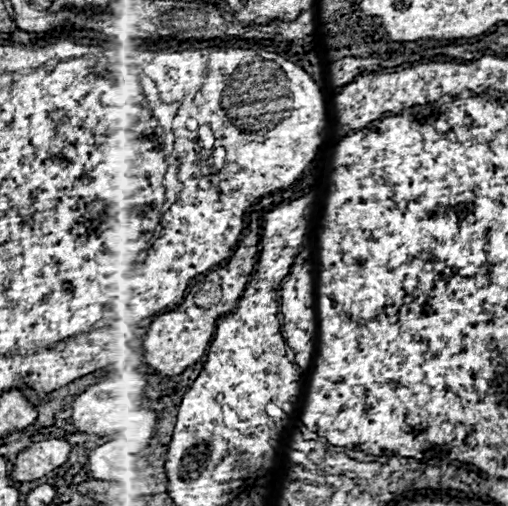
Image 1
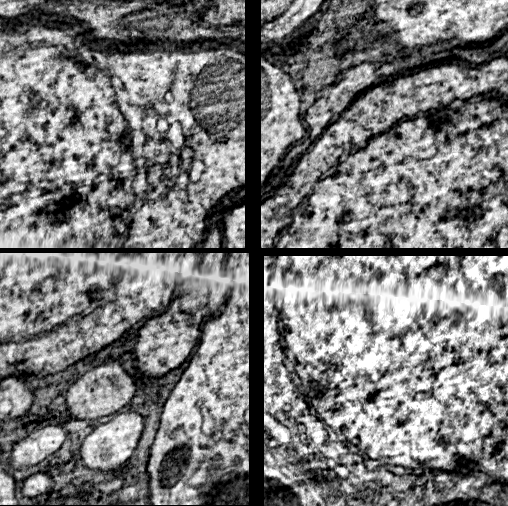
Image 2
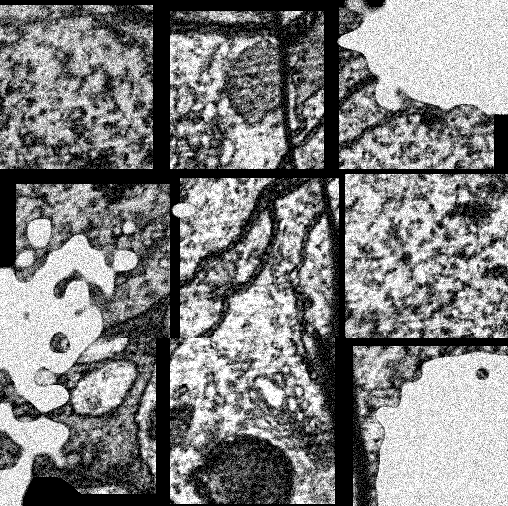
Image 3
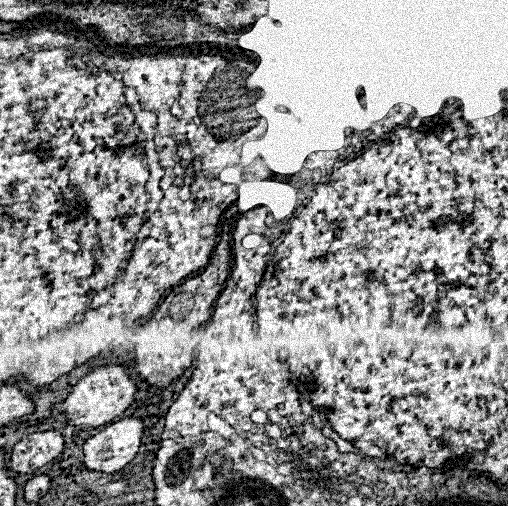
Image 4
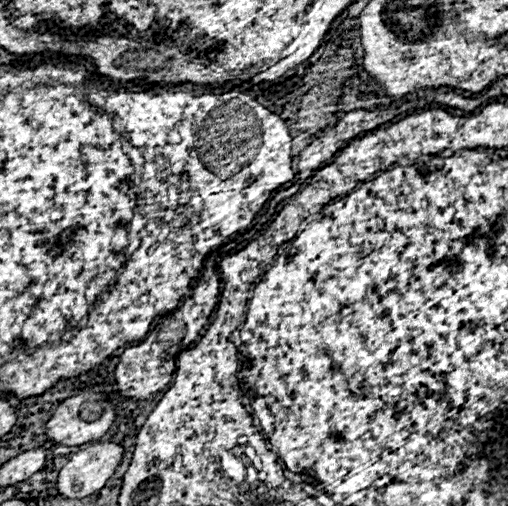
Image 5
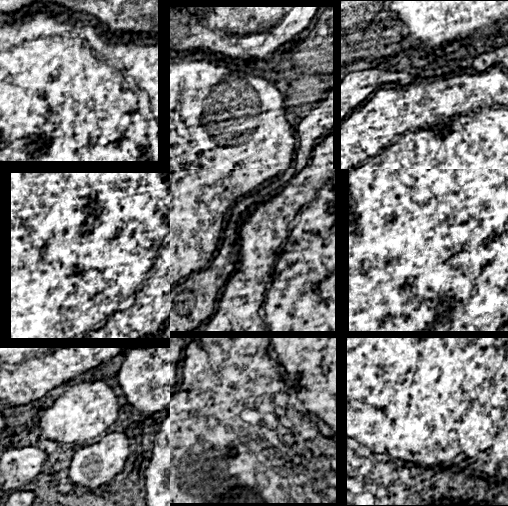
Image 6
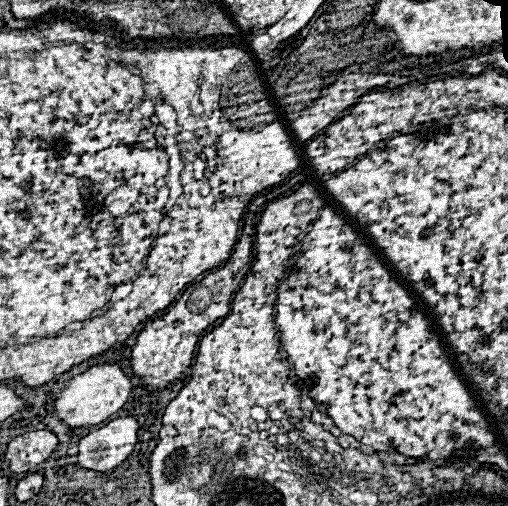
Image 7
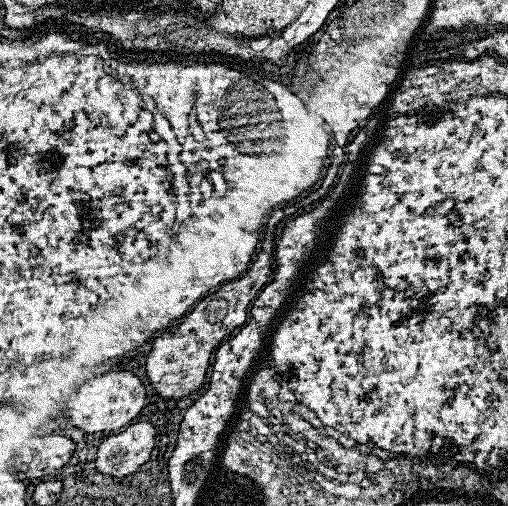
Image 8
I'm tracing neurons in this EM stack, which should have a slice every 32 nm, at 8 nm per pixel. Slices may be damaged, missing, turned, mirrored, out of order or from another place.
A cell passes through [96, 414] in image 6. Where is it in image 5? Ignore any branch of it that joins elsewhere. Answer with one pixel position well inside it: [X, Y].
[64, 427]

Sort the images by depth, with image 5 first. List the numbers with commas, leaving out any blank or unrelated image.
5, 3, 2, 1, 4, 7, 8, 6

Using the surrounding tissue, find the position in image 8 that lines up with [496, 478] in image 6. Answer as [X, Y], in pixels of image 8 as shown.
[484, 470]

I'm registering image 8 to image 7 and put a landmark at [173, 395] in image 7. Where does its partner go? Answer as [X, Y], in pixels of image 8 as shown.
[191, 400]

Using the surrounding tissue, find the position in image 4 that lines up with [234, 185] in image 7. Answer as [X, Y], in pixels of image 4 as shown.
[212, 192]

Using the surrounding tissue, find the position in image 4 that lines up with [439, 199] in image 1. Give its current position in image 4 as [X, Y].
[442, 209]

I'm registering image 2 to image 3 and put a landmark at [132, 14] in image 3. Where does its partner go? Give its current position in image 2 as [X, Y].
[94, 44]

